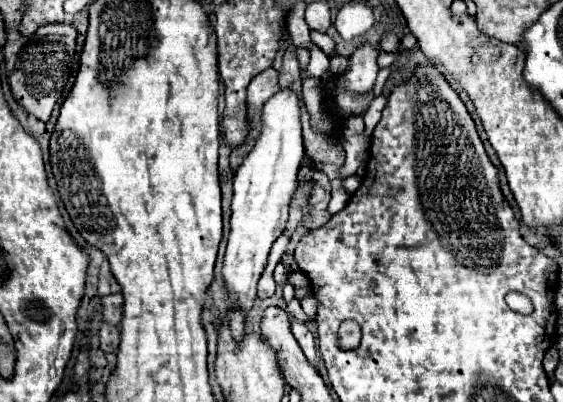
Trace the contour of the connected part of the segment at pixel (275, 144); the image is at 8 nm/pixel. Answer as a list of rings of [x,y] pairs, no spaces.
[[[282,88],[262,108],[262,130],[252,148],[244,158],[242,166],[234,174],[234,198],[230,236],[224,256],[224,280],[232,294],[234,314],[230,318],[232,334],[236,340],[242,338],[246,324],[246,310],[252,308],[256,298],[256,284],[264,272],[272,242],[284,232],[288,220],[288,206],[298,188],[298,168],[304,158],[304,140],[300,126],[300,98],[292,88]]]

